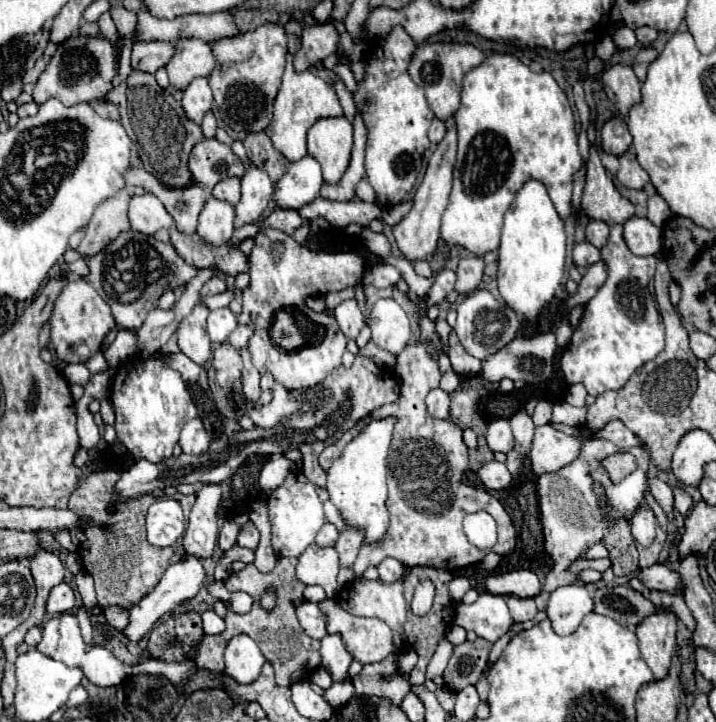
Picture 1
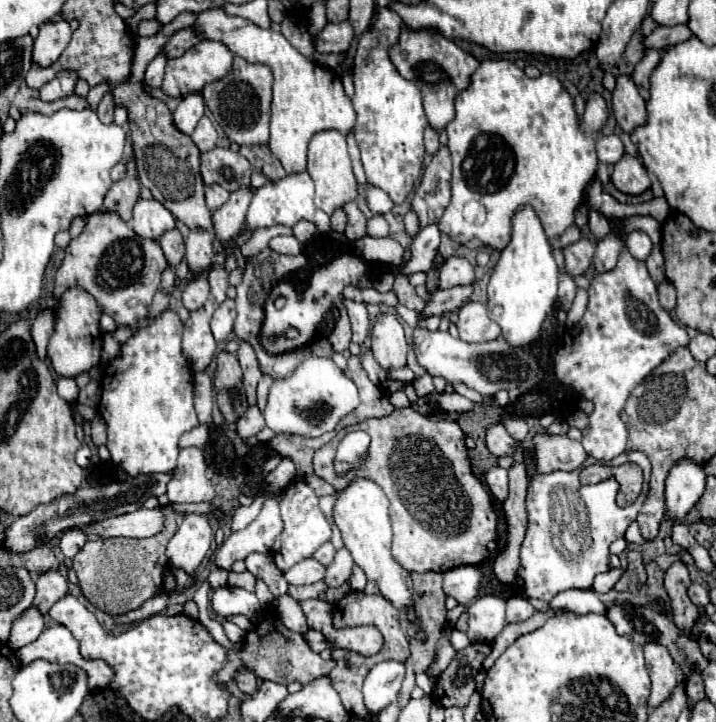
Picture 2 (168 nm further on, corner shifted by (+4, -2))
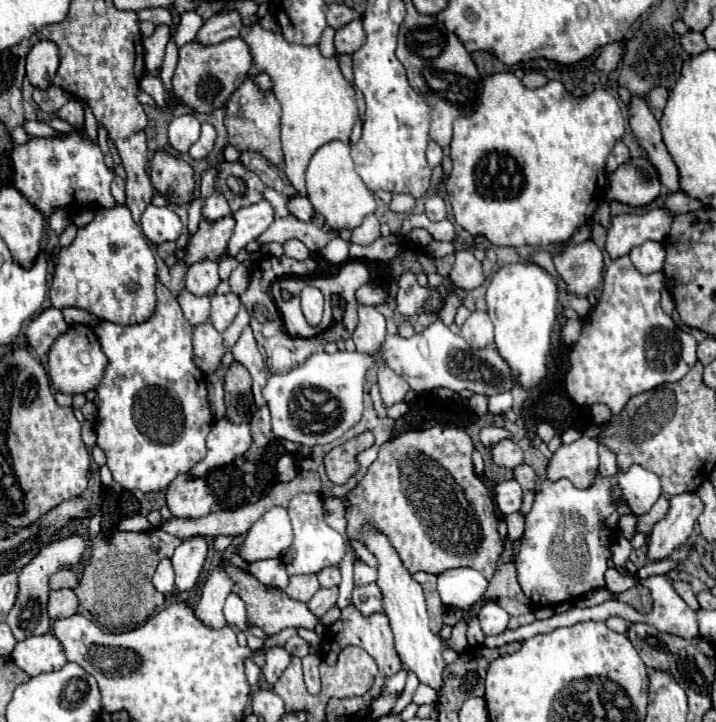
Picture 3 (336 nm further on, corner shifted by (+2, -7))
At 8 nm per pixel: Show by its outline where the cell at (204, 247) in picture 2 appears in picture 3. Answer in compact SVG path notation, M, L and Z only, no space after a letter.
M212 260L194 264L186 272L186 290L192 292L194 296L212 296L218 284L220 284L218 264Z

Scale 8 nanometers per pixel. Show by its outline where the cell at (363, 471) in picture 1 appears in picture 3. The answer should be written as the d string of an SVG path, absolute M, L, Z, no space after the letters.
M364 526L362 536L364 536L366 548L378 560L378 580L376 580L376 584L380 586L382 596L384 596L384 614L390 618L390 628L394 632L396 652L398 652L402 664L410 672L416 674L420 684L428 684L434 690L442 690L442 686L444 686L442 674L444 674L444 668L446 668L444 658L442 658L444 646L442 646L442 638L430 632L426 602L424 602L424 594L422 594L420 584L416 584L416 580L412 580L412 576L402 566L396 550L390 546L390 542L384 534L376 532L372 526Z

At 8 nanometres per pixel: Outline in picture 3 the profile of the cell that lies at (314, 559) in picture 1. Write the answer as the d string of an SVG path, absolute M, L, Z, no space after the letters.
M290 576L290 584L284 588L284 592L298 602L308 602L316 590L320 588L316 576Z

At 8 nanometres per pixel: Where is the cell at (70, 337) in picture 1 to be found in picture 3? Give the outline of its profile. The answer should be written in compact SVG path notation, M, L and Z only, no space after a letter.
M74 324L64 334L60 334L48 352L48 374L56 392L62 394L86 394L92 388L98 388L104 370L108 366L108 358L104 356L94 332L90 326Z

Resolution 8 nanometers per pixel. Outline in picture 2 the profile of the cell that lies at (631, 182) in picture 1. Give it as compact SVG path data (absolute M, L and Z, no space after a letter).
M624 153L624 157L614 165L612 183L618 191L628 195L640 195L650 187L648 171L644 169L642 161L628 153Z

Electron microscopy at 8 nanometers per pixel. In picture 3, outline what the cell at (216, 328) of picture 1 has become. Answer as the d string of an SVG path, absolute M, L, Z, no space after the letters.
M234 292L228 294L214 294L212 296L212 314L210 314L210 322L218 332L224 332L234 316L238 314L240 308L240 298Z

